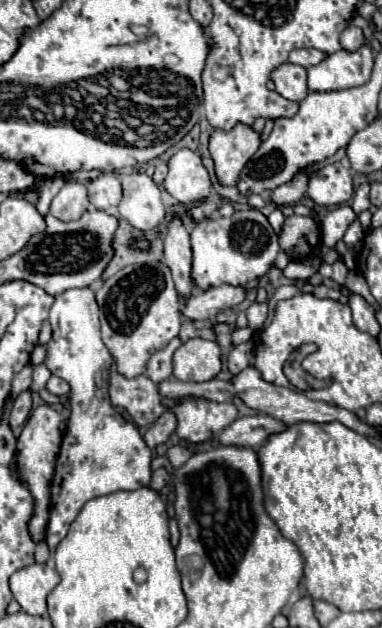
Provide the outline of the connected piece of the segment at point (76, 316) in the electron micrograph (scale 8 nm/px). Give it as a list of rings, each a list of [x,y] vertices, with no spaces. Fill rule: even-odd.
[[[73,288],[59,296],[49,312],[53,326],[53,338],[47,344],[45,366],[53,376],[63,378],[69,384],[69,420],[63,434],[61,450],[57,456],[55,476],[51,484],[51,506],[47,524],[47,544],[51,552],[67,536],[71,522],[91,498],[105,496],[117,490],[137,490],[151,482],[151,460],[153,454],[143,442],[137,426],[123,420],[113,410],[105,390],[103,398],[97,396],[95,374],[107,366],[111,370],[111,352],[99,334],[99,306],[91,288]]]

